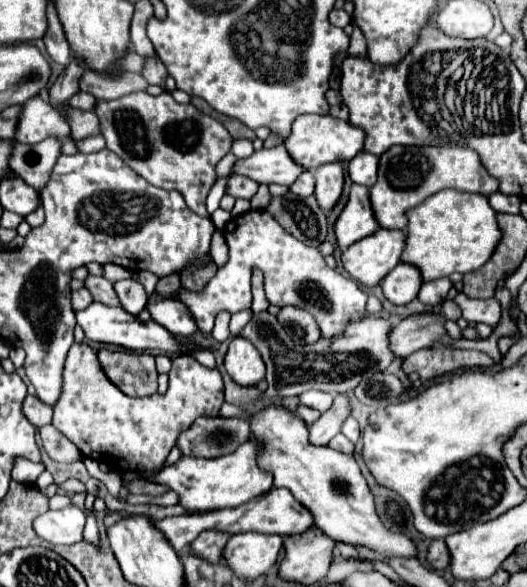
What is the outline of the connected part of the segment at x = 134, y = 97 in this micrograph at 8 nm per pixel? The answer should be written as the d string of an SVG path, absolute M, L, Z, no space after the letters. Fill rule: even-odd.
M132 92L116 100L98 100L94 112L100 118L102 136L106 138L108 150L120 156L136 174L146 178L152 186L162 190L176 190L184 196L190 210L200 216L206 216L206 196L216 182L216 164L222 156L226 156L232 148L232 136L228 130L208 114L202 114L192 104L174 102L172 94L162 92L160 96L150 96L148 92Z

